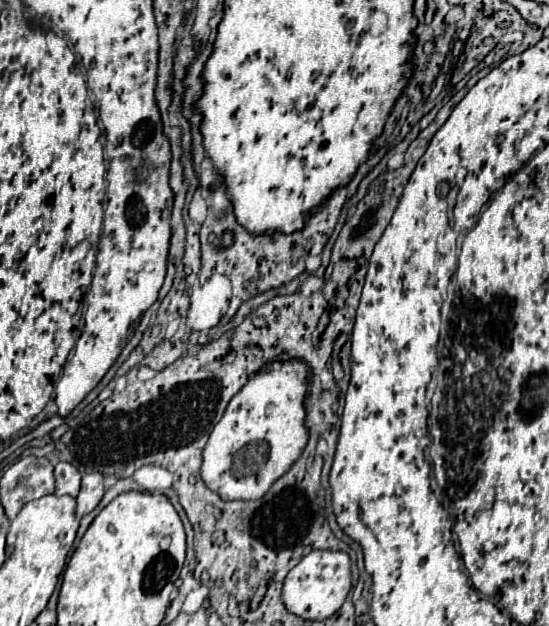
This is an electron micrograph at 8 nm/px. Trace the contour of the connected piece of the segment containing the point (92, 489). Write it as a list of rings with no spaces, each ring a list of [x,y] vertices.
[[[100,472],[84,474],[80,494],[76,496],[76,516],[82,518],[90,514],[102,500],[102,496],[104,496],[104,476],[100,476]]]

